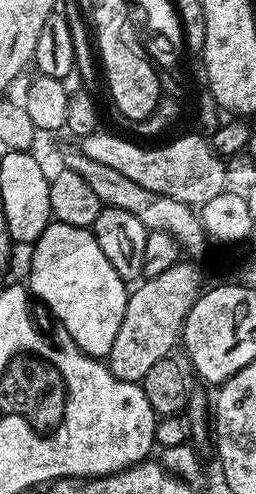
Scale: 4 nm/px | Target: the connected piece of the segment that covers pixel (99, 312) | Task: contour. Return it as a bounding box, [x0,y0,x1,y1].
[27,220,129,359]

